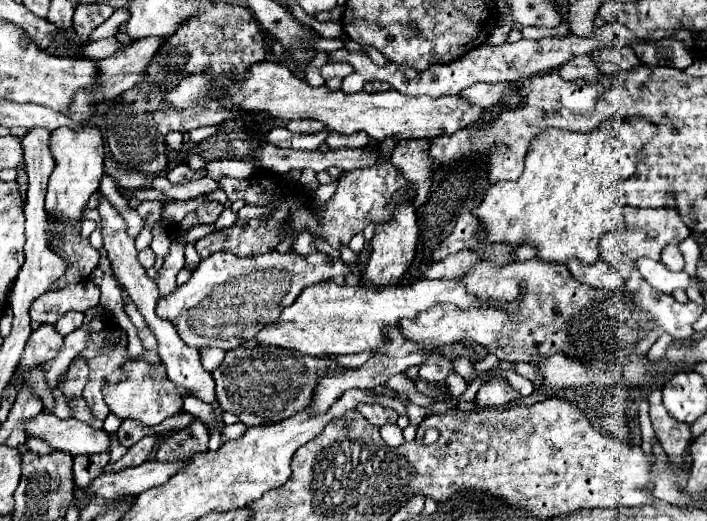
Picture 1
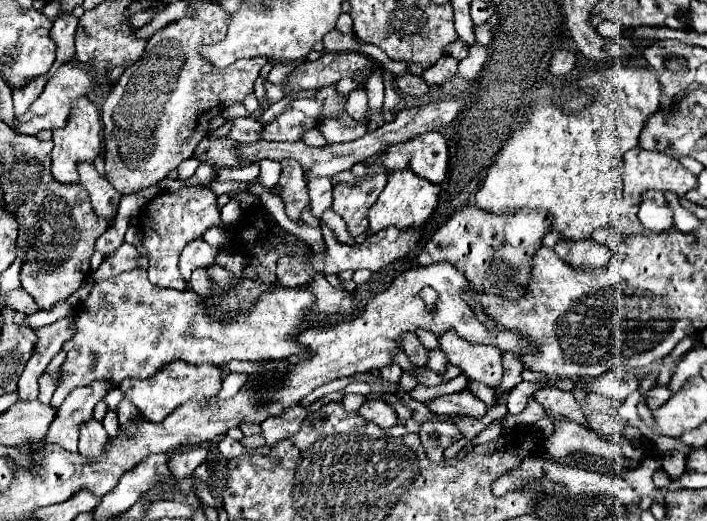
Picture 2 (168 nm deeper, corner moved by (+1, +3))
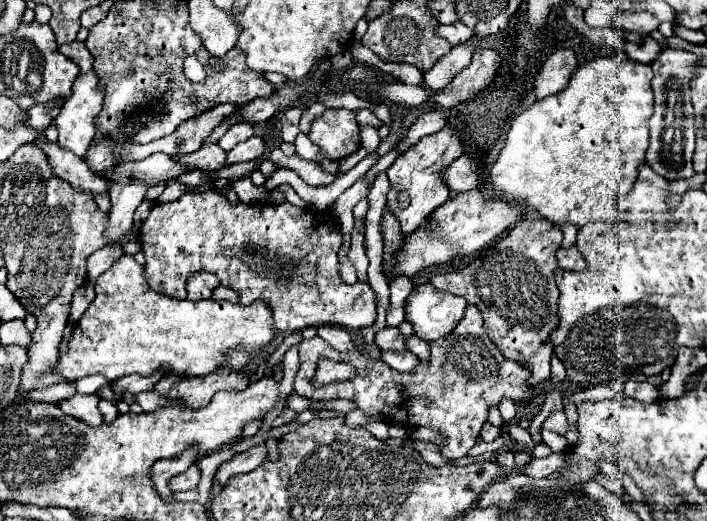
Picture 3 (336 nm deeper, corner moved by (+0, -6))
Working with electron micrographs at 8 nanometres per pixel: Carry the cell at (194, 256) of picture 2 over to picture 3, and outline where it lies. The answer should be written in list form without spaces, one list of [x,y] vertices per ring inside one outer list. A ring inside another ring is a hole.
[[[198,272],[188,280],[188,298],[190,300],[204,300],[210,298],[212,292],[220,286],[218,278],[214,278],[214,274],[204,274]]]

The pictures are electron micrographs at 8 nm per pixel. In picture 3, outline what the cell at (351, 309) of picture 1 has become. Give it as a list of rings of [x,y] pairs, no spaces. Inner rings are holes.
[[[122,256],[116,260],[110,270],[106,270],[96,280],[96,298],[76,322],[72,336],[68,340],[68,350],[60,354],[54,372],[64,380],[78,380],[90,374],[104,374],[108,380],[116,380],[128,374],[148,376],[156,370],[180,372],[186,376],[204,376],[218,366],[230,364],[232,368],[244,368],[252,358],[256,358],[262,348],[274,338],[276,330],[272,328],[272,312],[264,300],[256,300],[248,306],[216,302],[216,300],[178,300],[156,294],[144,278],[144,266],[138,264],[132,256]]]

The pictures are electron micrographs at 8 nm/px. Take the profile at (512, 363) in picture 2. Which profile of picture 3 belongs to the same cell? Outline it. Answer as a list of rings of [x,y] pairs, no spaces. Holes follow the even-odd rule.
[[[522,220],[496,242],[496,248],[484,250],[470,266],[452,272],[436,270],[430,276],[434,288],[462,296],[482,312],[486,334],[500,346],[508,360],[516,360],[530,368],[532,386],[550,378],[550,358],[554,354],[550,332],[556,330],[560,296],[554,270],[558,268],[556,250],[560,244],[562,232],[556,224],[548,220]]]

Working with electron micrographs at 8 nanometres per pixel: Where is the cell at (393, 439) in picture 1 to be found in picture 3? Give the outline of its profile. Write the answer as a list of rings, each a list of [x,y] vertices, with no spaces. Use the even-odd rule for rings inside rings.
[[[352,410],[352,412],[348,412],[348,414],[344,416],[344,422],[346,422],[346,426],[360,428],[360,426],[364,426],[364,424],[372,422],[372,418],[366,418],[362,410]]]

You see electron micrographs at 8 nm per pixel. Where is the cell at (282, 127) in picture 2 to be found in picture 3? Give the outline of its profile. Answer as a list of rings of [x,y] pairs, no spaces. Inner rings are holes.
[[[252,136],[252,138],[248,138],[246,142],[242,142],[240,146],[234,146],[234,148],[228,152],[228,166],[238,164],[238,162],[254,160],[254,158],[258,158],[258,156],[264,156],[264,152],[266,152],[264,140],[258,138],[258,136]]]

